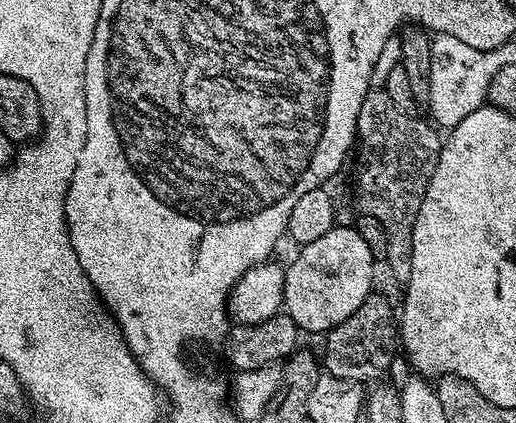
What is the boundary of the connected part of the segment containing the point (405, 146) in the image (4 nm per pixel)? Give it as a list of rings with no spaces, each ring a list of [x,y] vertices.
[[[372,89],[360,105],[358,130],[356,132],[356,155],[358,151],[358,168],[354,171],[354,199],[358,202],[358,211],[363,215],[376,217],[384,225],[386,234],[386,254],[384,262],[390,266],[398,285],[404,285],[412,277],[412,229],[428,189],[428,181],[438,164],[442,152],[442,139],[439,132],[425,118],[417,119],[417,114],[402,111],[388,97],[385,89]]]

